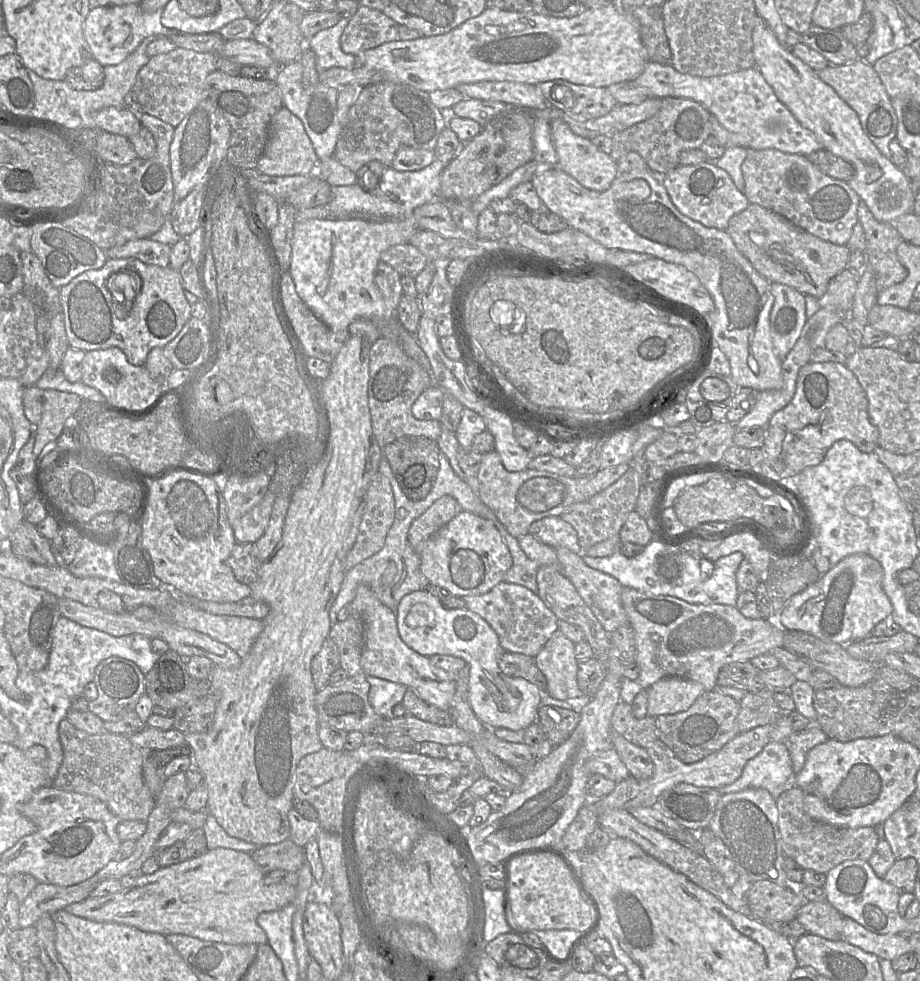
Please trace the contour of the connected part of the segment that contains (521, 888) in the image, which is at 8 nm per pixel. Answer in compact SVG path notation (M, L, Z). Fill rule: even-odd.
M551 853L522 855L509 868L509 900L518 931L572 929L584 935L595 919L595 910L583 898L568 867Z

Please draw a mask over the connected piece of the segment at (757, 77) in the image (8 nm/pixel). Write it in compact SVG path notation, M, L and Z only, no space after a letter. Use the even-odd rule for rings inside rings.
M647 62L640 76L633 80L647 88L650 98L685 98L703 105L728 131L750 137L748 149L776 149L784 153L807 156L823 149L817 136L803 127L777 98L761 72L752 67L725 75L699 77L683 74L671 64Z

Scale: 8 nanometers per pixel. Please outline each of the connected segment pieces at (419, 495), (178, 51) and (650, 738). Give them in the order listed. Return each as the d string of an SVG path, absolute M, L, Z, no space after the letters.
M403 436L383 448L383 455L402 491L412 501L424 499L431 491L440 466L439 454L437 441L424 436Z
M176 47L172 51L151 57L146 65L138 72L132 93L135 106L141 112L152 115L173 127L177 127L198 104L208 98L207 76L216 70L216 54L211 52L199 53L193 50Z
M621 700L612 714L611 727L626 740L642 748L647 748L658 739L656 717L637 719L632 714L631 705Z

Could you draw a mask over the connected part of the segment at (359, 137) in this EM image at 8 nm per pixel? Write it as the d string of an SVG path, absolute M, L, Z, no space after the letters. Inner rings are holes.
M377 81L360 89L357 100L349 109L333 156L355 173L372 160L381 162L385 167L391 167L396 152L403 145L433 151L440 133L446 126L447 114L431 102L429 93L406 84Z

